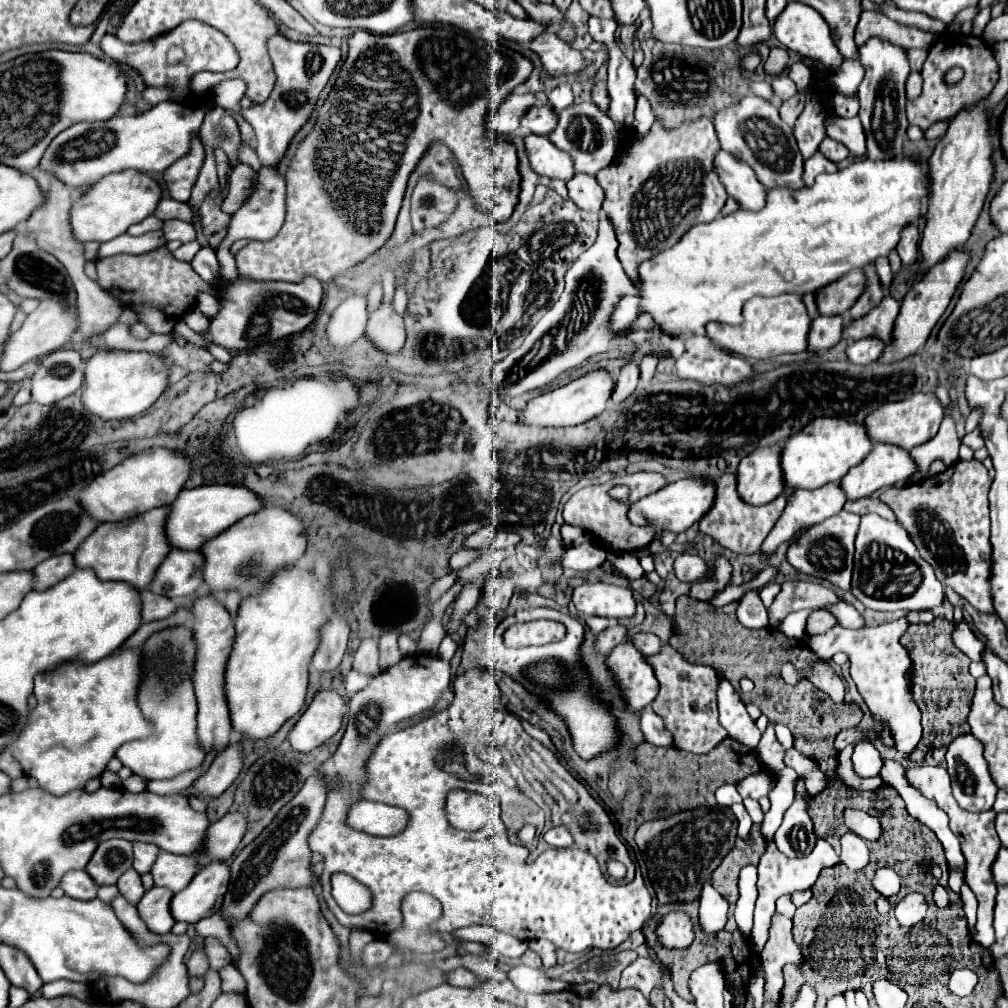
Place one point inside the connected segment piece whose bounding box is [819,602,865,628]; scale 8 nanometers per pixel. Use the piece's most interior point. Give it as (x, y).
(847, 615)

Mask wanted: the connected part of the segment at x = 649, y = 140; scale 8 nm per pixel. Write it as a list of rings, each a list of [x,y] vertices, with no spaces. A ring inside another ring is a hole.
[[[699,118],[691,124],[681,126],[675,132],[665,132],[661,124],[655,122],[649,136],[645,136],[643,142],[635,142],[633,138],[627,142],[627,148],[623,148],[623,152],[617,154],[619,164],[609,164],[607,168],[597,172],[597,182],[605,192],[603,210],[607,212],[607,216],[611,216],[611,222],[619,232],[619,260],[623,264],[623,270],[631,280],[635,280],[635,284],[639,282],[639,264],[667,250],[669,246],[675,246],[691,226],[711,222],[719,216],[727,200],[727,192],[713,164],[719,148],[721,146],[715,134],[715,126],[709,118]]]

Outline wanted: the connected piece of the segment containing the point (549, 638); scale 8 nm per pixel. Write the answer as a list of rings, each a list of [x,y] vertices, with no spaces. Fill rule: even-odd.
[[[535,620],[535,622],[523,622],[513,624],[505,632],[505,644],[513,648],[521,646],[541,646],[549,642],[557,642],[565,636],[565,628],[559,622],[551,620]]]

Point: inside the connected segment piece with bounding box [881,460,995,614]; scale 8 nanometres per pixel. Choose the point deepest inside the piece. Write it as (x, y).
(948, 519)

